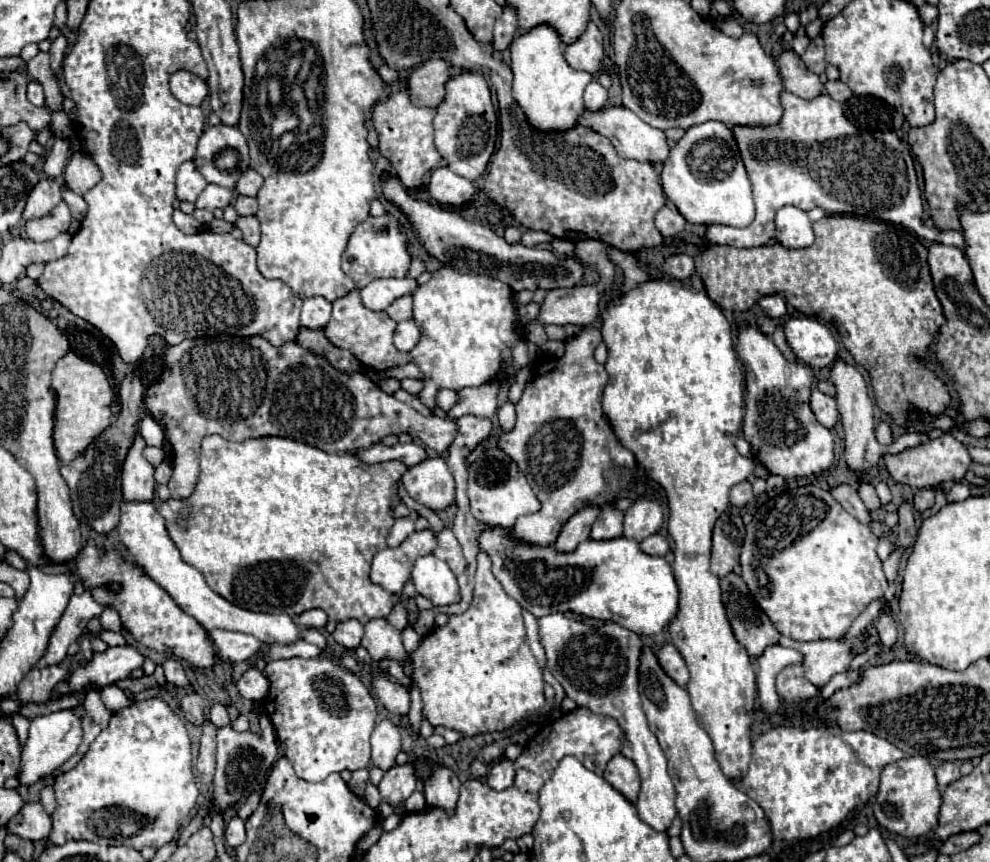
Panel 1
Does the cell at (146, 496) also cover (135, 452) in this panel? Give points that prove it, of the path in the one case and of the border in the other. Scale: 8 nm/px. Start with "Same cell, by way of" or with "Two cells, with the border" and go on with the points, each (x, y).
Same cell, by way of (136, 486), (130, 470)

